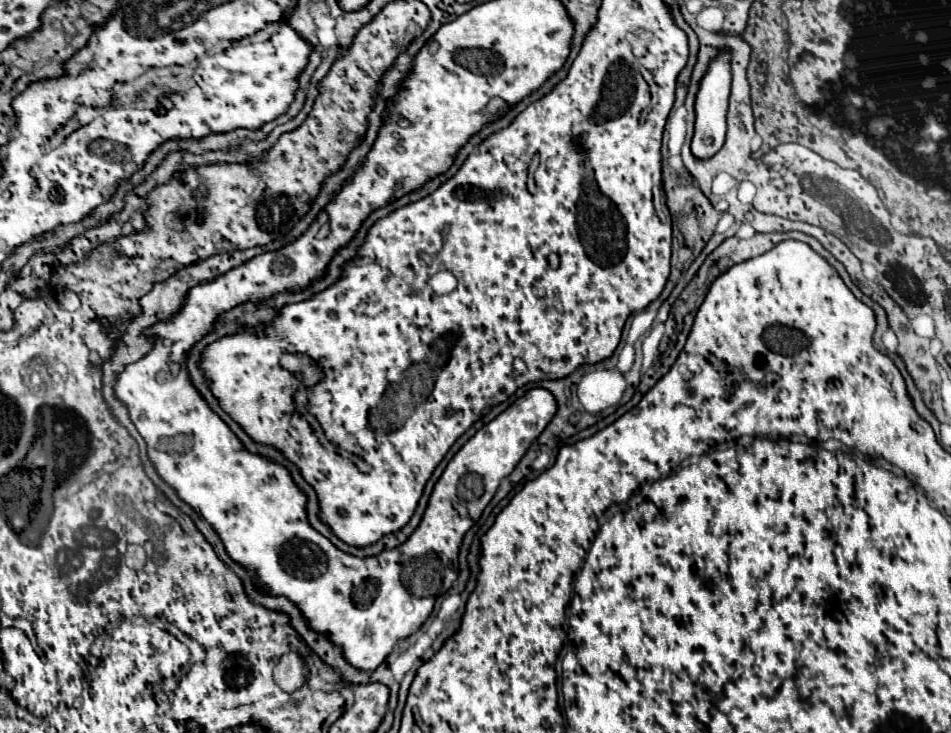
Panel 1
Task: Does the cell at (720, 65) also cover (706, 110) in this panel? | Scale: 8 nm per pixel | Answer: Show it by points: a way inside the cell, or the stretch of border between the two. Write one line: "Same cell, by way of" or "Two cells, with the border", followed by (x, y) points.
Same cell, by way of (709, 88)

